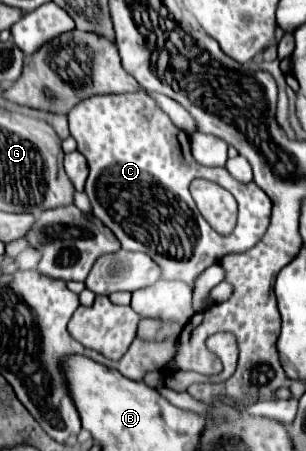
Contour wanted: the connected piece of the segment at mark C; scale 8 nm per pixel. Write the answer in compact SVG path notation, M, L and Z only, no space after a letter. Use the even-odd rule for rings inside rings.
M133 92L133 94L97 94L81 100L75 108L69 110L69 130L71 136L77 140L77 150L85 156L89 164L89 178L85 183L85 194L89 196L93 214L113 230L113 234L119 238L123 250L135 250L145 252L153 258L153 262L161 268L161 278L165 280L183 280L189 286L193 286L195 278L209 268L211 264L217 264L225 254L231 252L245 252L253 248L265 234L269 226L271 216L271 200L269 196L257 188L255 182L241 184L231 178L231 174L225 168L205 168L199 166L189 148L189 136L179 130L167 114L161 112L161 108L155 104L155 100L145 92ZM195 178L213 180L219 186L227 188L237 204L239 204L239 220L235 226L235 236L223 236L215 232L209 222L201 216L197 210L191 194L189 184Z

